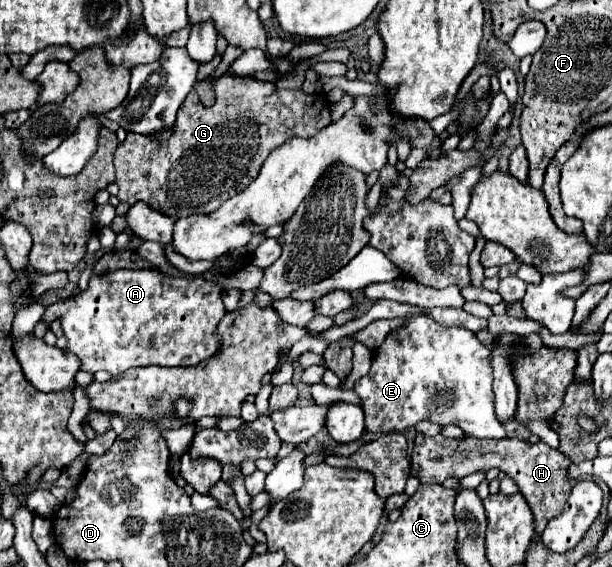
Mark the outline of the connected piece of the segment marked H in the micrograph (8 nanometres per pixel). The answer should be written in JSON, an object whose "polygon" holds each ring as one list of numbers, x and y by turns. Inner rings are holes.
{"polygon":[[417,433,415,447,411,453,411,475,419,479,419,483,443,483,447,477,467,477,475,471,487,471,491,467,499,467,505,475,513,477,519,485,523,497,527,499,533,515,535,515,535,529,541,533,549,519,561,513,563,503,567,501,575,479,567,477,567,469,571,459,551,449,545,443,529,445,519,439,475,439,475,437,461,437,449,439,443,435,423,435]]}

